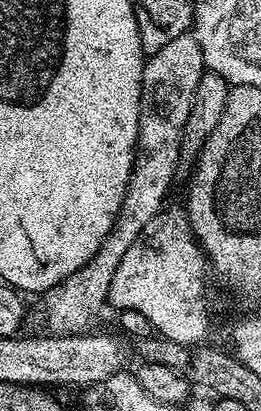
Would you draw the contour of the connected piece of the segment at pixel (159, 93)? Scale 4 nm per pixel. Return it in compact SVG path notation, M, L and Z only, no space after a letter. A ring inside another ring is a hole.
M191 32L178 35L178 39L166 43L162 51L151 54L145 60L136 161L132 164L128 190L120 213L116 216L116 226L86 265L70 274L61 285L56 285L43 294L44 325L49 334L87 333L93 328L92 320L108 301L108 287L122 255L126 253L130 243L138 239L142 227L146 227L146 223L150 223L150 219L154 219L154 215L165 208L164 200L168 197L168 188L176 175L176 165L181 164L180 144L190 107L194 107L198 79L202 79L205 72L202 47Z

